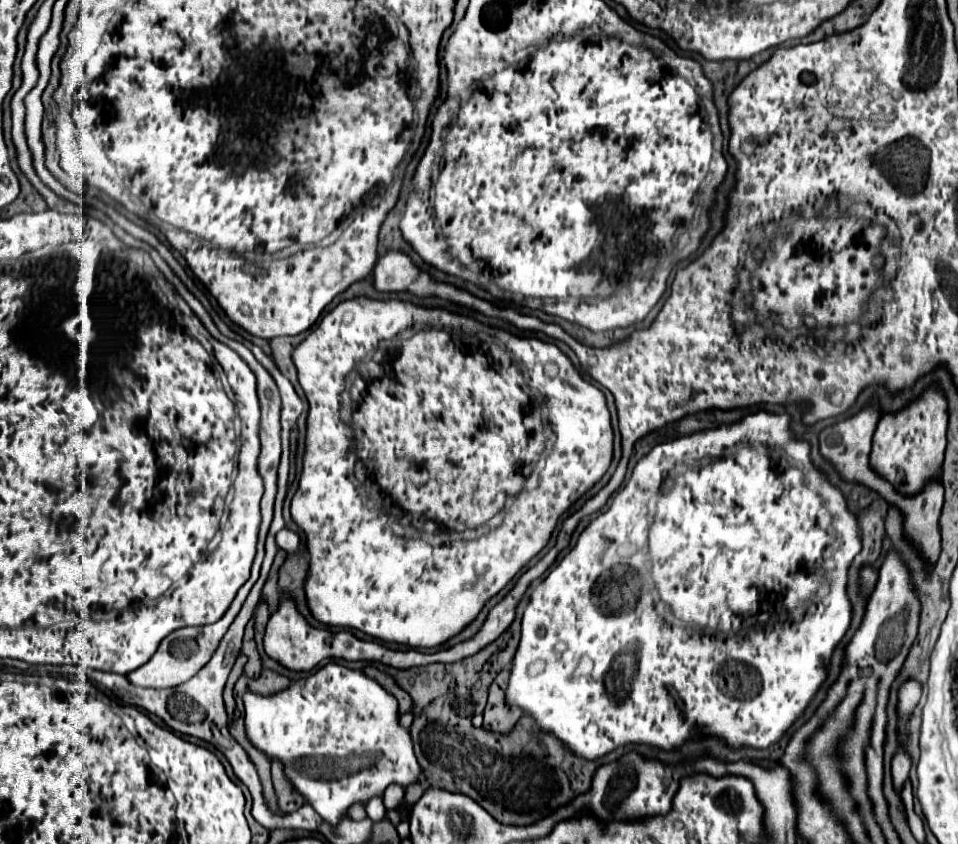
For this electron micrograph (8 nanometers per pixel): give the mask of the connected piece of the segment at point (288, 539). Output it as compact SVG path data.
M283 528L279 534L277 534L277 546L283 548L287 554L295 554L297 548L299 548L299 536L289 530L289 528Z

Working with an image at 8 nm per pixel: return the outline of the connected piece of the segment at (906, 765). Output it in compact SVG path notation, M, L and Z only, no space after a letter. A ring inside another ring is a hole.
M899 752L895 758L893 758L893 780L895 784L903 784L909 776L909 768L911 768L911 760L909 760L909 754L907 752Z

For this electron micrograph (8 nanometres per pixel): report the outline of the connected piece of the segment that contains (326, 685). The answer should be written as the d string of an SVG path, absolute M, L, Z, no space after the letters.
M329 662L309 678L301 678L281 692L263 696L247 690L243 694L243 704L245 732L249 742L269 760L279 760L283 764L285 778L331 826L337 826L343 818L347 818L353 804L367 804L371 798L383 796L389 784L407 788L415 784L417 776L421 774L421 764L417 764L409 728L399 724L401 714L397 698L387 692L377 680L359 670Z

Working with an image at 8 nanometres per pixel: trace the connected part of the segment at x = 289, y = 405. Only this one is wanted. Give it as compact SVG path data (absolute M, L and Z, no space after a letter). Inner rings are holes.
M209 306L209 312L213 312L211 316L215 318L215 322L217 324L223 324L223 326L219 326L221 330L223 330L223 334L225 336L229 336L229 338L235 338L235 340L239 340L239 342L243 342L253 354L255 354L255 358L269 370L269 374L275 378L275 382L277 382L277 386L279 386L279 392L281 392L281 400L283 400L283 410L281 410L281 426L283 426L283 430L281 430L281 438L283 438L283 454L281 454L281 464L279 464L279 476L283 476L283 472L289 472L289 434L291 434L291 430L297 426L297 420L299 420L299 416L301 416L301 412L303 412L303 400L299 398L299 394L295 392L295 388L293 388L293 384L279 372L279 368L275 366L275 362L269 358L269 356L265 356L265 352L259 348L259 346L255 346L255 344L251 344L251 342L247 342L245 338L241 338L239 334L235 334L233 330L229 330L227 328L227 324L217 316L217 312L213 310L213 306Z

